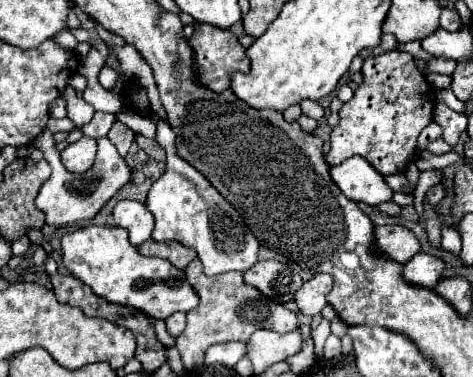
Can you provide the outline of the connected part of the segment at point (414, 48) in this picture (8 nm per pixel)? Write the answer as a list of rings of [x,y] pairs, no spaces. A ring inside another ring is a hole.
[[[412,41],[412,43],[400,43],[400,45],[398,45],[398,49],[400,49],[400,51],[408,51],[408,53],[410,53],[412,57],[416,57],[416,59],[422,59],[422,61],[432,61],[430,53],[426,53],[426,51],[422,49],[420,41]]]

